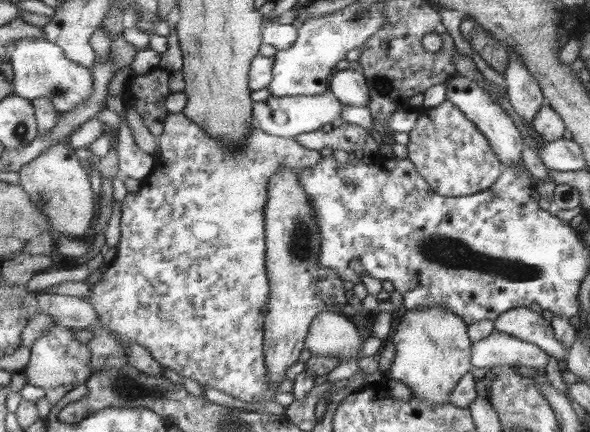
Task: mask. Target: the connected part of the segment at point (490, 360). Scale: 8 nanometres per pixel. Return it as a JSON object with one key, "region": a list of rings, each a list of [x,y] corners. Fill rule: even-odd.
{"region":[[[495,328],[489,335],[470,345],[470,365],[479,374],[496,365],[525,365],[543,368],[547,354],[536,345],[501,333]]]}

